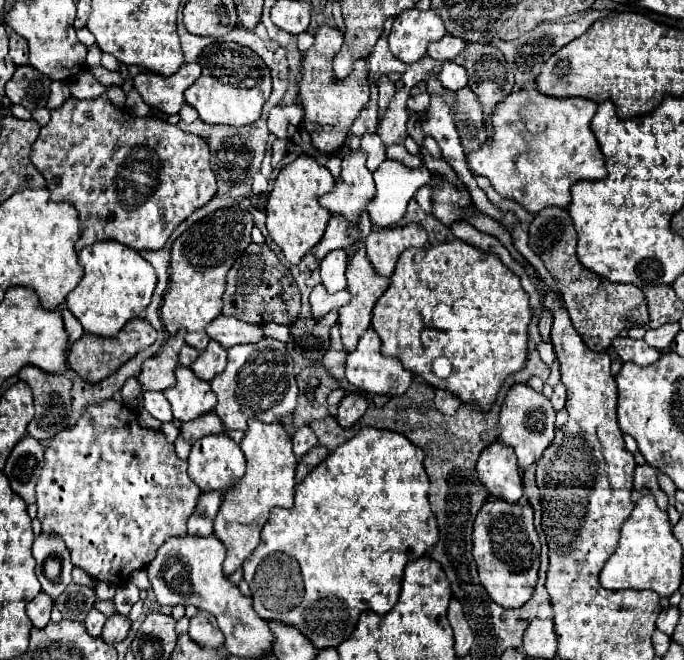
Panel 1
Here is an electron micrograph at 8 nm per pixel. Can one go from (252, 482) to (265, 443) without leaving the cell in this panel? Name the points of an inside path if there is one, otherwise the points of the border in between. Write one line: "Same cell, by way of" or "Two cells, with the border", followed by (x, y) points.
Same cell, by way of (264, 463)

